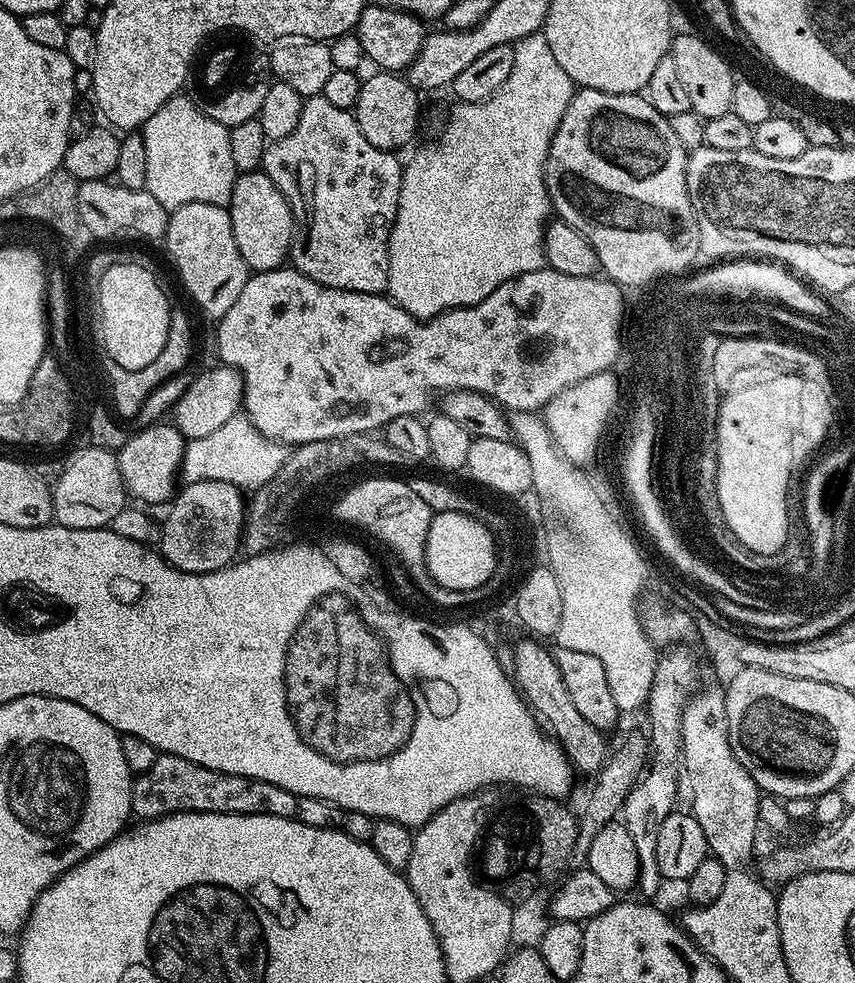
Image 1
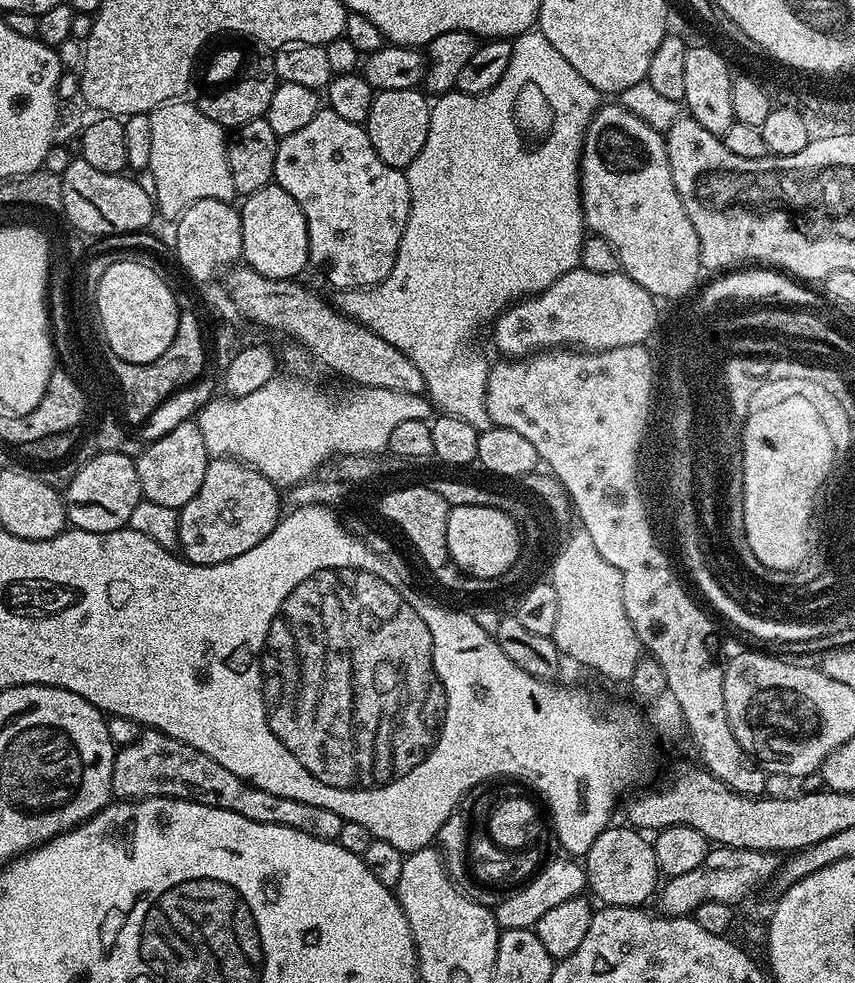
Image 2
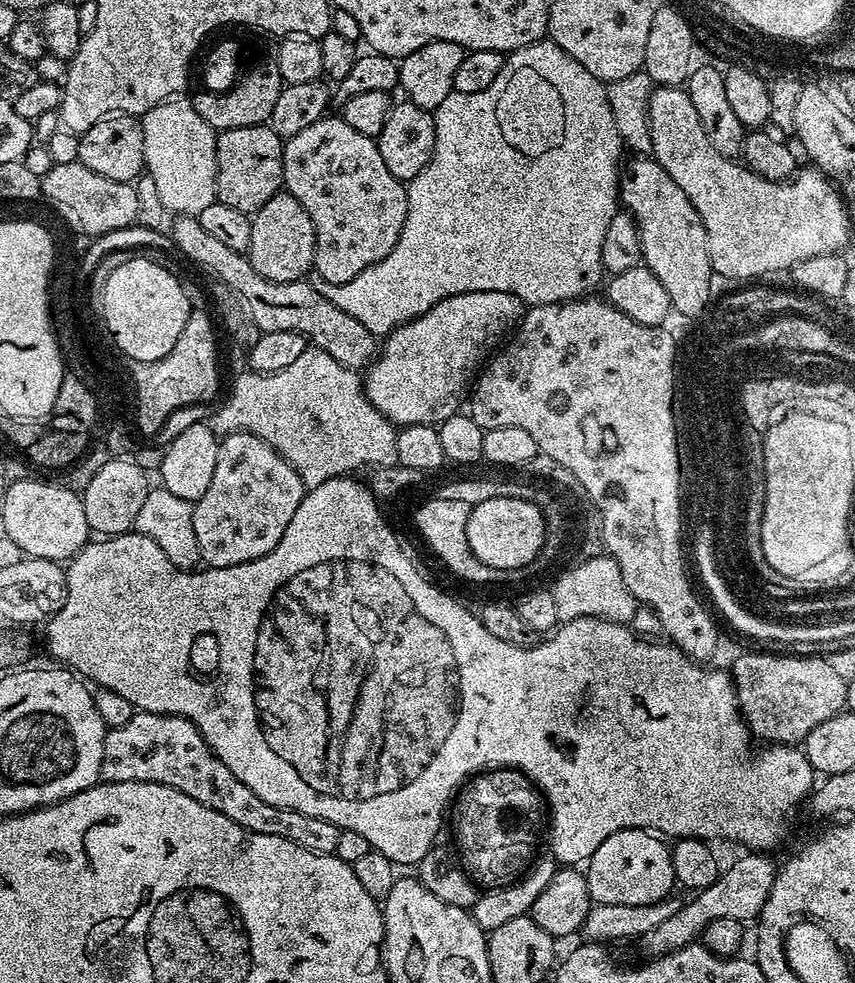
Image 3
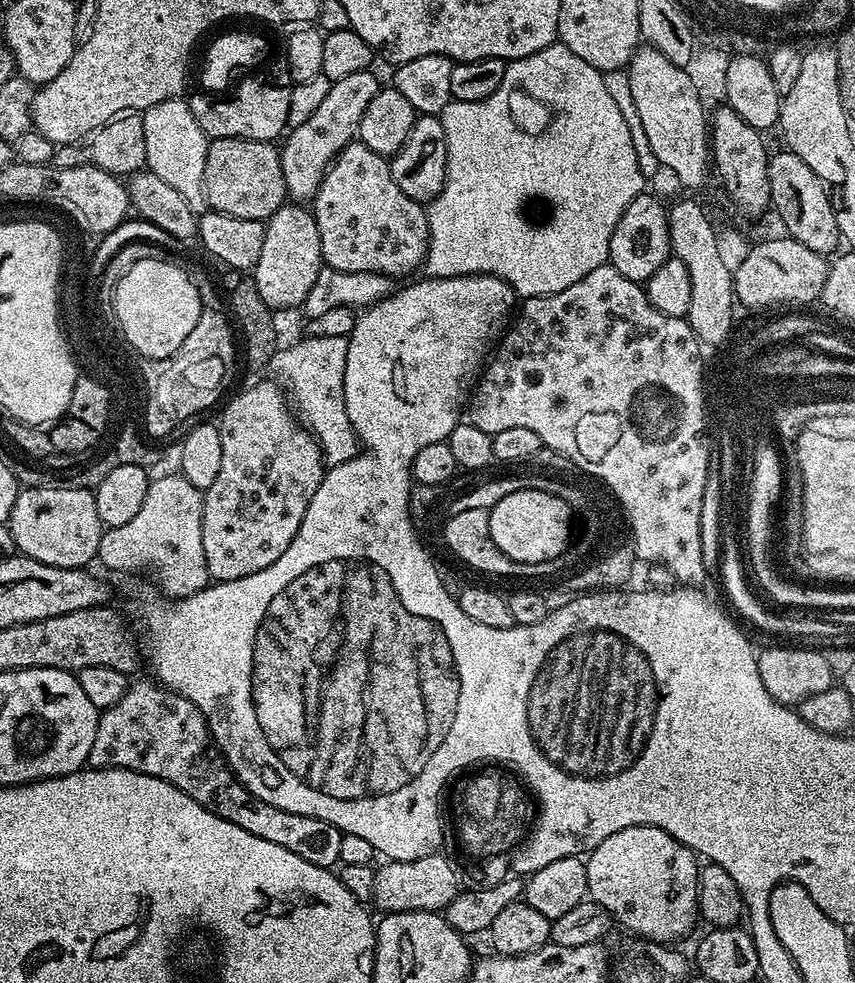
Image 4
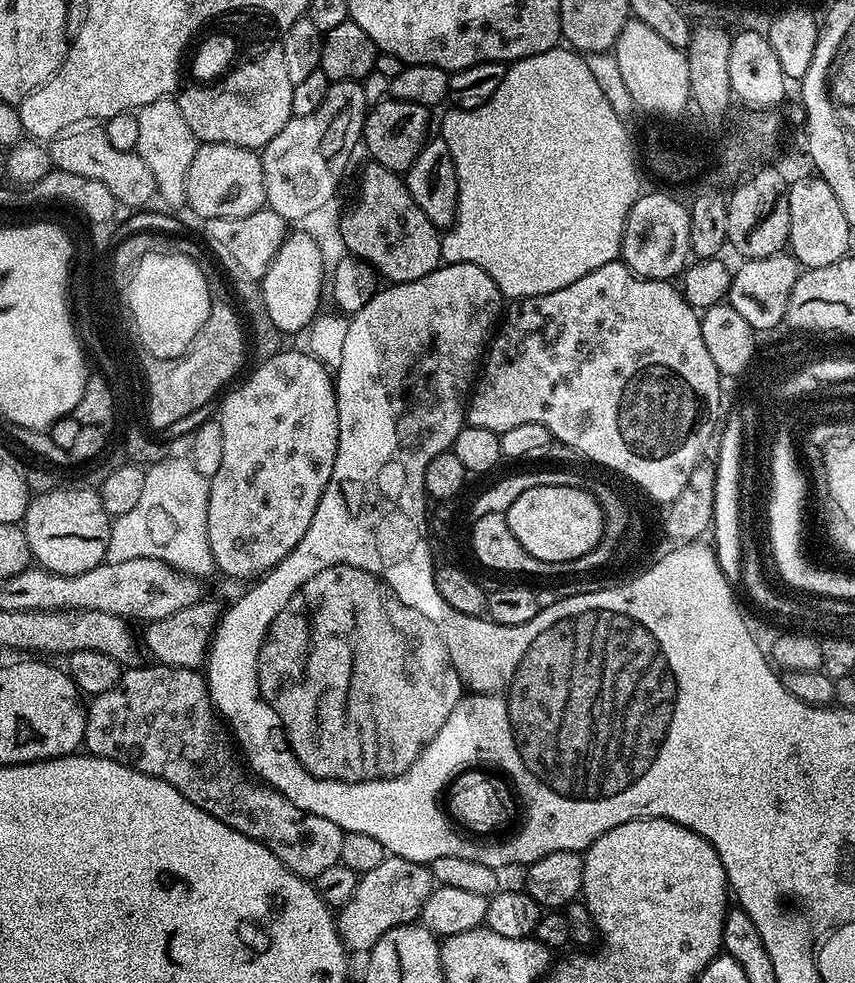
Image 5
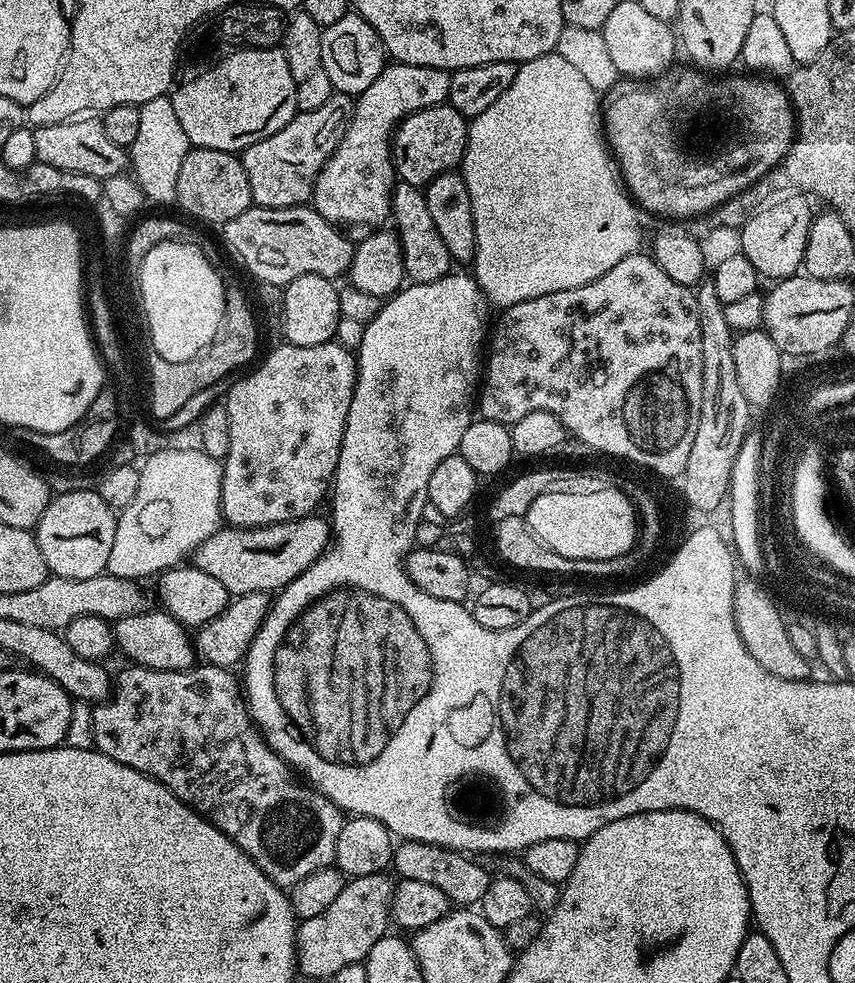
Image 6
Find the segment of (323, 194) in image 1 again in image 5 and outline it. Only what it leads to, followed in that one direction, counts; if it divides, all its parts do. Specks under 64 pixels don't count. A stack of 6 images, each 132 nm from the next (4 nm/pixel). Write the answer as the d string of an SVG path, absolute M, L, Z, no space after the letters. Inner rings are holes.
M368 162L360 172L356 201L340 224L340 236L348 247L347 255L368 263L385 281L405 284L426 278L426 274L441 267L441 235L441 229L436 228L434 222L422 214L418 202L410 198L404 176L386 170L381 164Z

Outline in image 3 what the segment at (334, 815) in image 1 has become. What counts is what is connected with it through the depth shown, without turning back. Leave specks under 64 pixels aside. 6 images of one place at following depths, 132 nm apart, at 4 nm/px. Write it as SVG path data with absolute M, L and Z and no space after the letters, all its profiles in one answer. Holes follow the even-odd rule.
M133 711L128 722L117 728L107 729L104 733L104 745L102 746L102 770L101 781L105 784L114 782L158 782L194 798L194 802L202 802L210 810L218 810L218 814L226 814L230 822L238 822L238 826L245 828L247 832L254 834L274 834L274 838L286 838L286 842L294 842L314 854L330 856L335 853L338 846L338 834L341 832L334 822L326 822L326 818L314 818L311 814L298 814L298 810L290 810L282 806L270 806L270 802L262 802L250 786L238 782L234 774L230 774L226 762L222 762L212 753L212 748L202 734L185 716L159 716L153 712Z

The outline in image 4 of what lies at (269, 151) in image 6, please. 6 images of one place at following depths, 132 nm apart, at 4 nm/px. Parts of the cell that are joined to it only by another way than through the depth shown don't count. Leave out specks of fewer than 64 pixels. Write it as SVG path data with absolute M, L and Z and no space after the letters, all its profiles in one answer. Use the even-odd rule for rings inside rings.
M369 70L333 80L330 94L326 94L324 101L318 105L318 110L314 110L313 116L283 137L280 148L282 178L286 178L286 190L293 201L311 201L321 176L327 174L328 167L337 154L357 139L362 114L366 114L370 98L374 98L374 94L378 94L382 87L382 81L374 73L375 71Z

